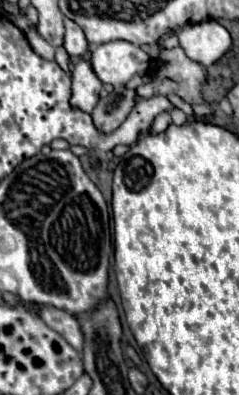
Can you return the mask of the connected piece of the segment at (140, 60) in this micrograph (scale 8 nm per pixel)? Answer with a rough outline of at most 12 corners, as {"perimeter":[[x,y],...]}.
{"perimeter":[[110,41],[92,49],[102,83],[126,85],[150,67],[134,43]]}

